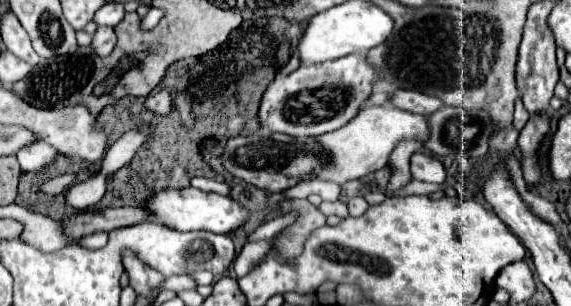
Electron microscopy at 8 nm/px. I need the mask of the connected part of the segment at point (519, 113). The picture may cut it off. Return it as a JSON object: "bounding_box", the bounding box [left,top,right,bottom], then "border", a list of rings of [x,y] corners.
{"bounding_box":[512,100,530,130],"border":[[[516,100],[516,104],[514,104],[514,122],[512,122],[514,128],[516,128],[516,130],[522,130],[528,118],[530,118],[530,114],[528,114],[526,108],[522,106],[522,100]]]}

